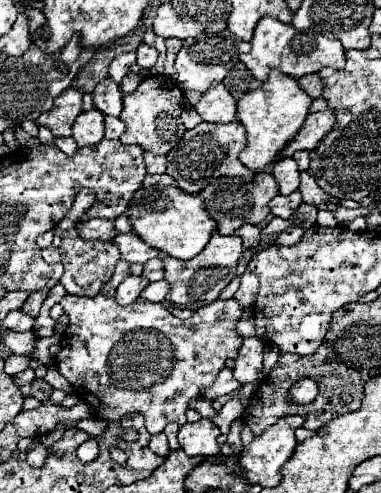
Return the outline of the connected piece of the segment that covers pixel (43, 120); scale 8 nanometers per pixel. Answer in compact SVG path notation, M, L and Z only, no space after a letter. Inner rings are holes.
M66 89L60 97L56 97L54 107L48 113L42 113L36 123L48 127L54 137L72 135L72 123L82 111L82 93L76 89Z

